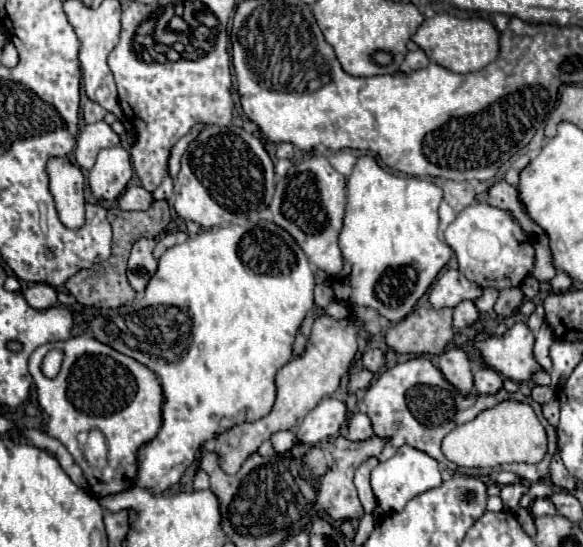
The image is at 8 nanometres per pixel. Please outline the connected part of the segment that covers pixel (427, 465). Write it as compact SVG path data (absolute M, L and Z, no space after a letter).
M402 446L390 460L378 464L372 470L370 484L372 484L374 496L378 500L378 506L384 512L400 512L410 498L414 498L430 488L440 486L442 478L440 478L438 462L434 462L434 458L430 458L428 454L422 454L420 450L414 450L412 446Z

